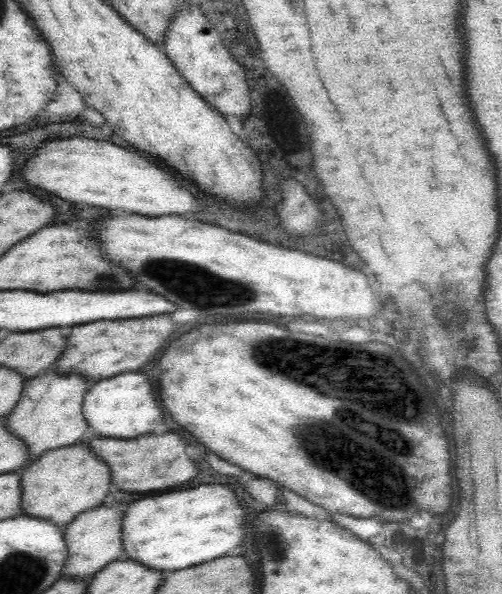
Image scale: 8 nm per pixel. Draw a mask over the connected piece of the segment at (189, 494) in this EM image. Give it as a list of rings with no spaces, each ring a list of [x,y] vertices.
[[[204,483],[184,491],[144,497],[125,505],[124,511],[124,557],[165,573],[228,555],[244,543],[252,517],[236,491],[222,483]]]

